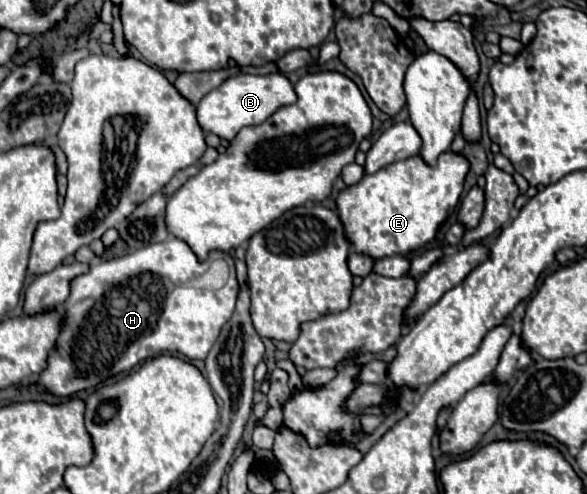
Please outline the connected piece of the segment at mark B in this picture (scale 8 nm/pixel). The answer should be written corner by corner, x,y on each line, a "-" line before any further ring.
281,72
265,74
265,76
255,76
255,74
229,76
219,88
209,92
197,104
197,122
205,132
213,132
223,140
233,140
233,136
237,136
241,128
265,122
277,108
285,104
293,104
293,100
297,100
297,94
293,92
293,84

